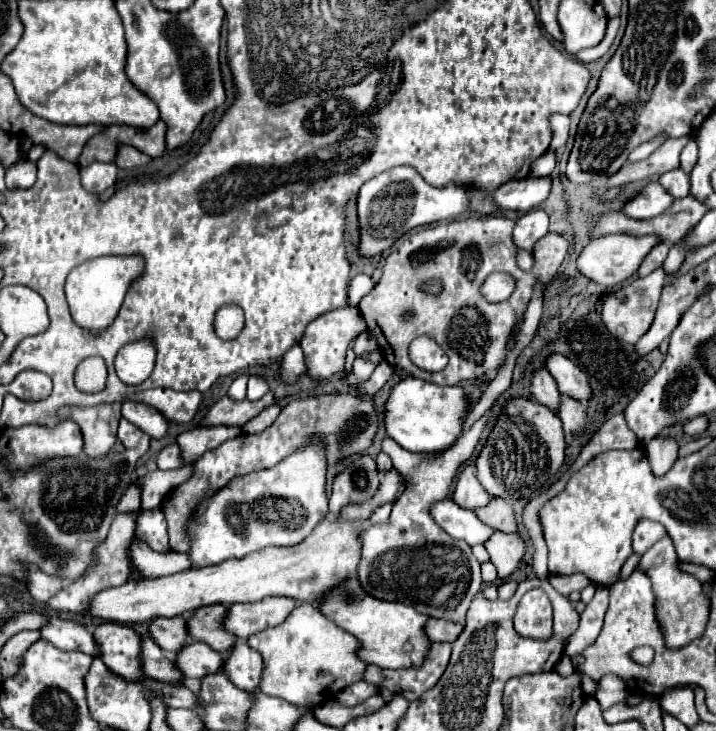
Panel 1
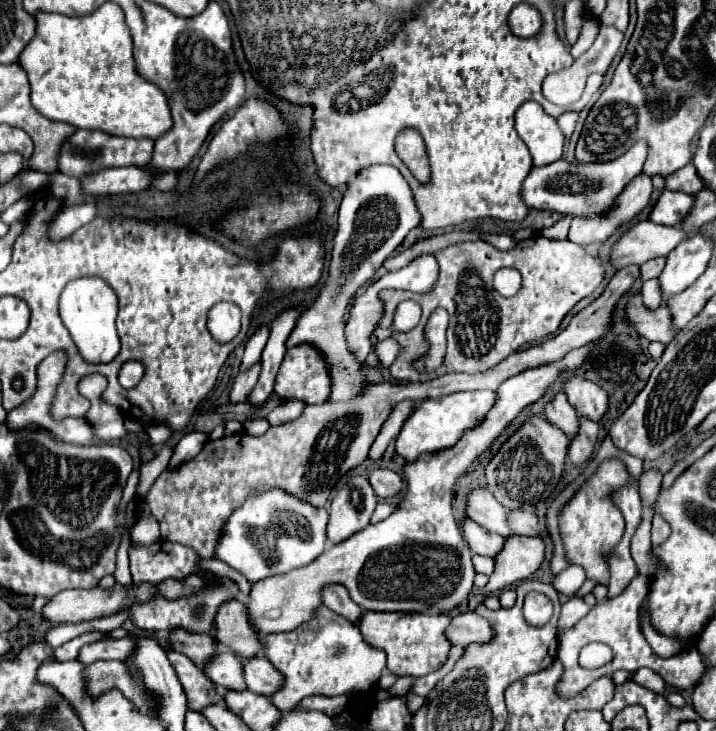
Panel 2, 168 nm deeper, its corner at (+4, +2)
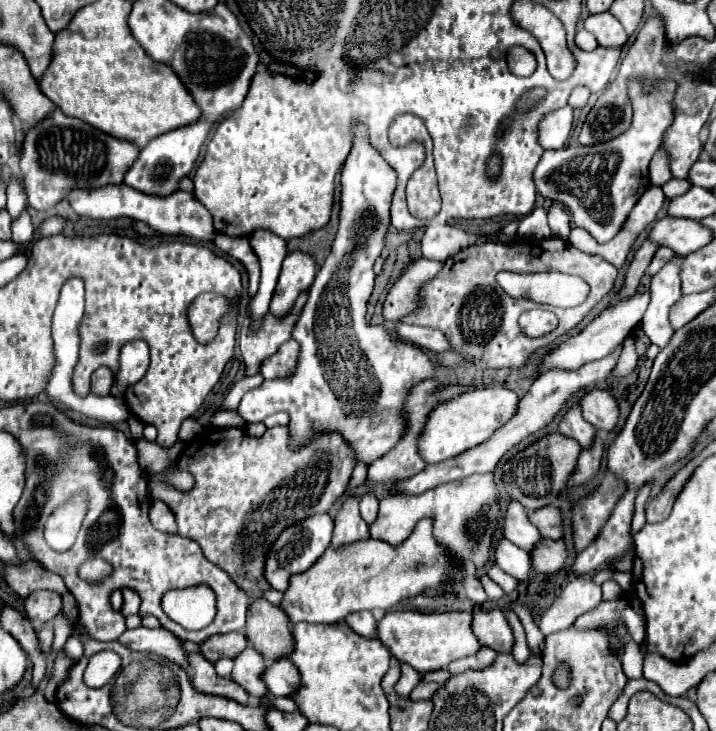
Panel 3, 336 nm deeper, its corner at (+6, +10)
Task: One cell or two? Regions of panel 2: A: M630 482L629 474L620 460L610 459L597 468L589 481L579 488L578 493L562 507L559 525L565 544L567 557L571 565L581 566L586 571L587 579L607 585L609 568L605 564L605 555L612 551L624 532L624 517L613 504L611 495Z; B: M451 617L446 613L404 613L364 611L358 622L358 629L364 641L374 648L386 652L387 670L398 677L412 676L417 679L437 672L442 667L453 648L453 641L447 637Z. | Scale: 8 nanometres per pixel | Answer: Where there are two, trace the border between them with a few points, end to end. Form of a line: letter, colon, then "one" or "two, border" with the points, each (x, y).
A: one
B: one

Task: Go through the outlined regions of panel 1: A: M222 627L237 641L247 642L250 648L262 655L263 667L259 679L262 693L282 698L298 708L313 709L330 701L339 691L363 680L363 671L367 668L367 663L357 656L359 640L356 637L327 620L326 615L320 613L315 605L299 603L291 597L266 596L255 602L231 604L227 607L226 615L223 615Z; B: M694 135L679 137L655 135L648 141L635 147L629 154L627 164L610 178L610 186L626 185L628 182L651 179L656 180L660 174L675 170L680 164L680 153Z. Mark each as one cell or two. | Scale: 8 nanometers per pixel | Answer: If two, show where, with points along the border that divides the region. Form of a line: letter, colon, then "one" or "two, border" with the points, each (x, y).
A: two, border (296, 602), (282, 621), (252, 633), (246, 639), (247, 641)
B: two, border (666, 136), (663, 143), (643, 159), (628, 161)

